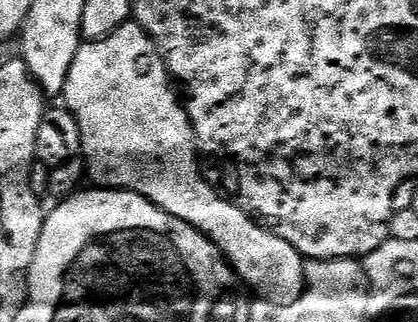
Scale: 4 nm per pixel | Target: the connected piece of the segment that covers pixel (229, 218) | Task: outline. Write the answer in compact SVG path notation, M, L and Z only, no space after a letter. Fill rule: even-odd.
M130 20L124 22L115 32L111 32L111 36L100 38L94 42L86 41L79 48L79 52L75 56L75 64L71 64L71 72L67 76L67 84L63 95L64 105L75 116L75 120L79 124L79 132L81 133L81 152L85 168L90 179L94 178L96 185L101 188L112 188L115 190L131 190L138 194L142 194L148 202L154 202L160 210L166 210L171 216L175 216L179 220L183 220L187 224L191 224L201 234L206 234L210 240L215 243L225 255L225 259L229 261L230 266L242 282L250 291L258 290L260 297L267 302L275 302L278 306L286 306L295 300L299 300L299 296L305 291L305 268L306 259L302 258L301 253L295 248L291 248L291 244L287 244L287 240L279 240L279 236L275 236L270 230L265 230L257 225L254 219L242 212L242 210L229 201L224 194L213 189L205 176L202 167L197 167L199 163L199 151L197 143L193 137L193 125L189 123L189 114L186 112L182 99L179 97L178 91L173 91L174 83L171 81L169 70L165 66L165 62L161 59L161 54L157 50L157 46L150 38L148 32L142 26L137 25L136 21Z

